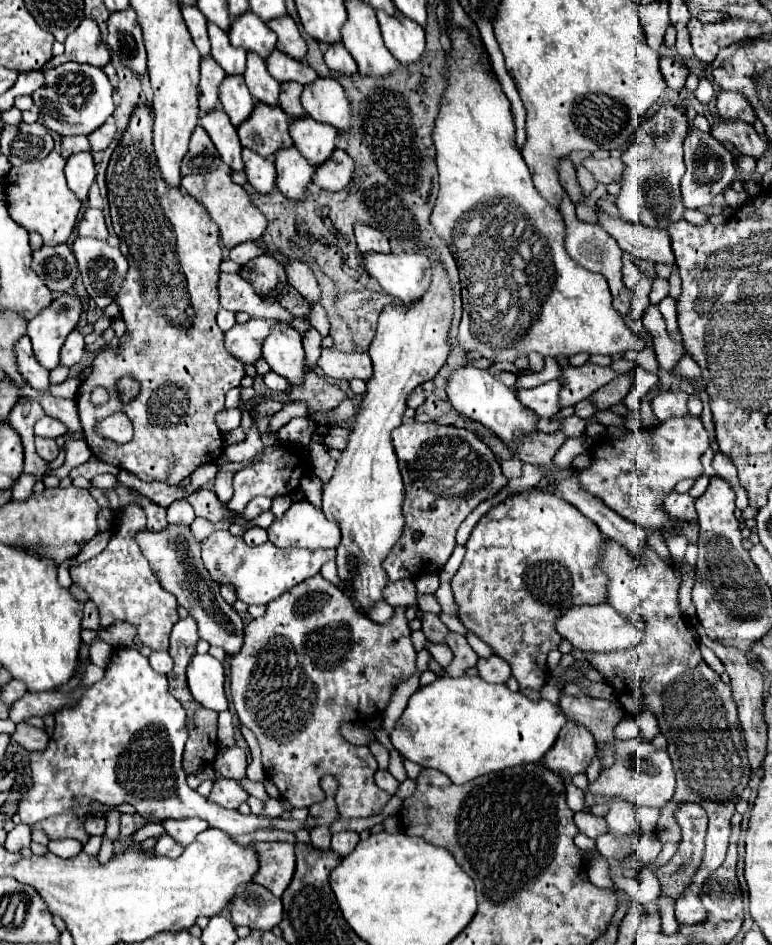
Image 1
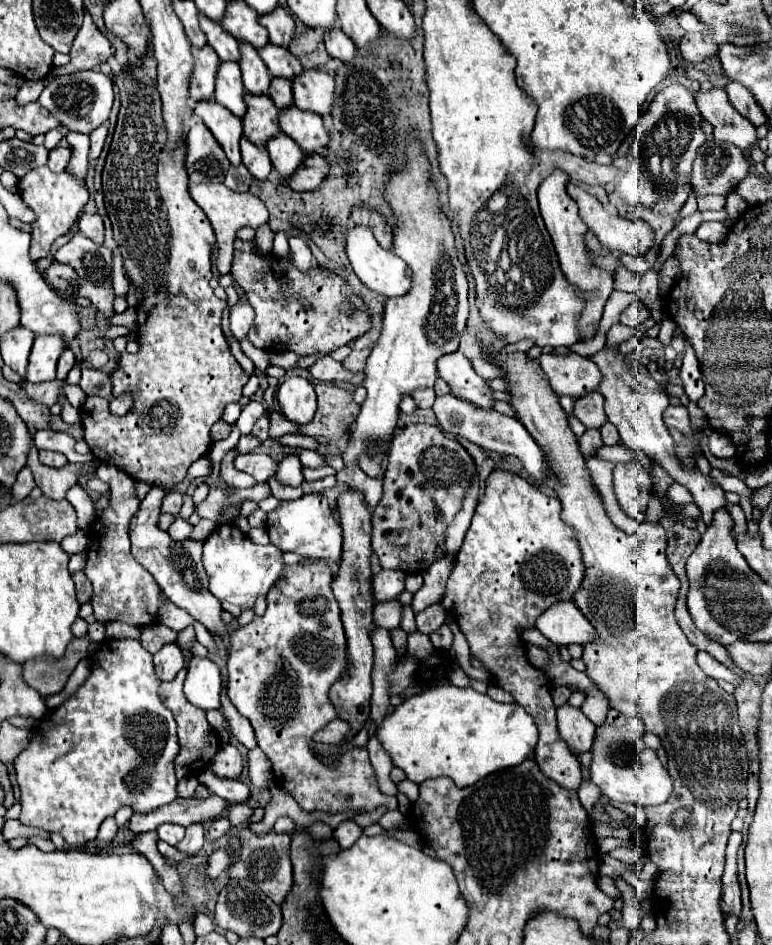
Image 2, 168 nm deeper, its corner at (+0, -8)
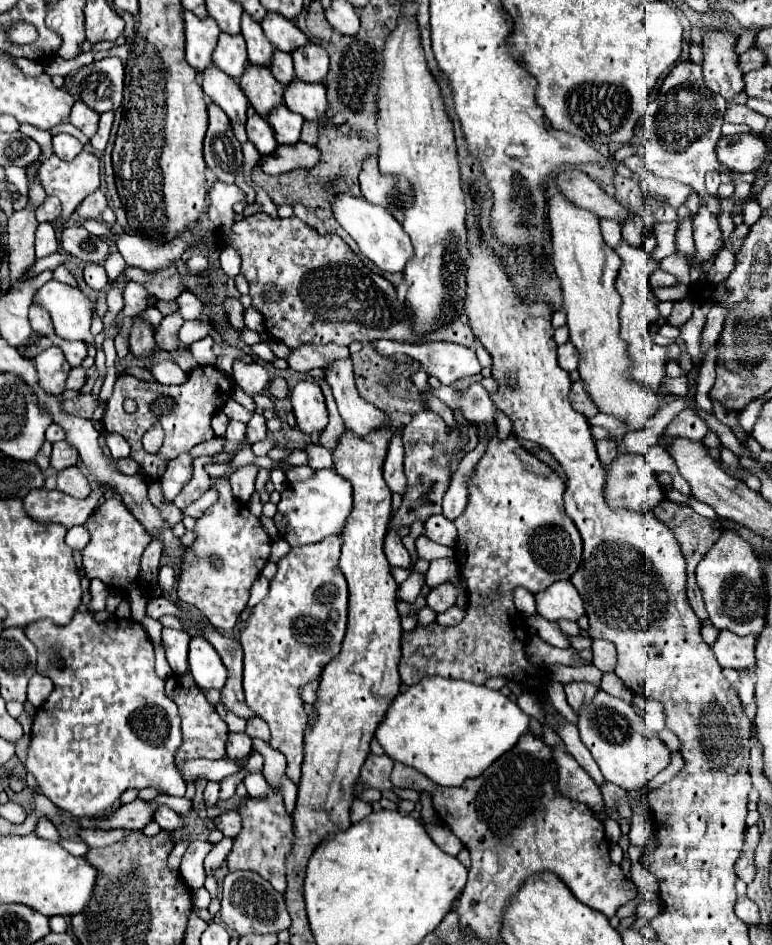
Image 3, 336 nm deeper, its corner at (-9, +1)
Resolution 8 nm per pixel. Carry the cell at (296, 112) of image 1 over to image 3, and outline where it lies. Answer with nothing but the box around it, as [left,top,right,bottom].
[271,49,295,83]

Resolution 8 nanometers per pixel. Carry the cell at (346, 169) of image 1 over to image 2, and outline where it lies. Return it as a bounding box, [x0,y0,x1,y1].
[290,154,330,192]

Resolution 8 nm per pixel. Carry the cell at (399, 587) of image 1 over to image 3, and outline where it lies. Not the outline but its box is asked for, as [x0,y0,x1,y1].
[385,529,411,569]

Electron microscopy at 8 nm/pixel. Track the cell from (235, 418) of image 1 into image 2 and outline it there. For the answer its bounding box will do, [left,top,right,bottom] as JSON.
[212,420,232,442]

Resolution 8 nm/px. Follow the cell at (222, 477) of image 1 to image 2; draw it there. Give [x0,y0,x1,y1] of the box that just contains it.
[220,450,254,488]

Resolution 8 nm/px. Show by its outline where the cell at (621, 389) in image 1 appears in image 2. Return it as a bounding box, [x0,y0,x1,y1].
[574,392,608,428]

